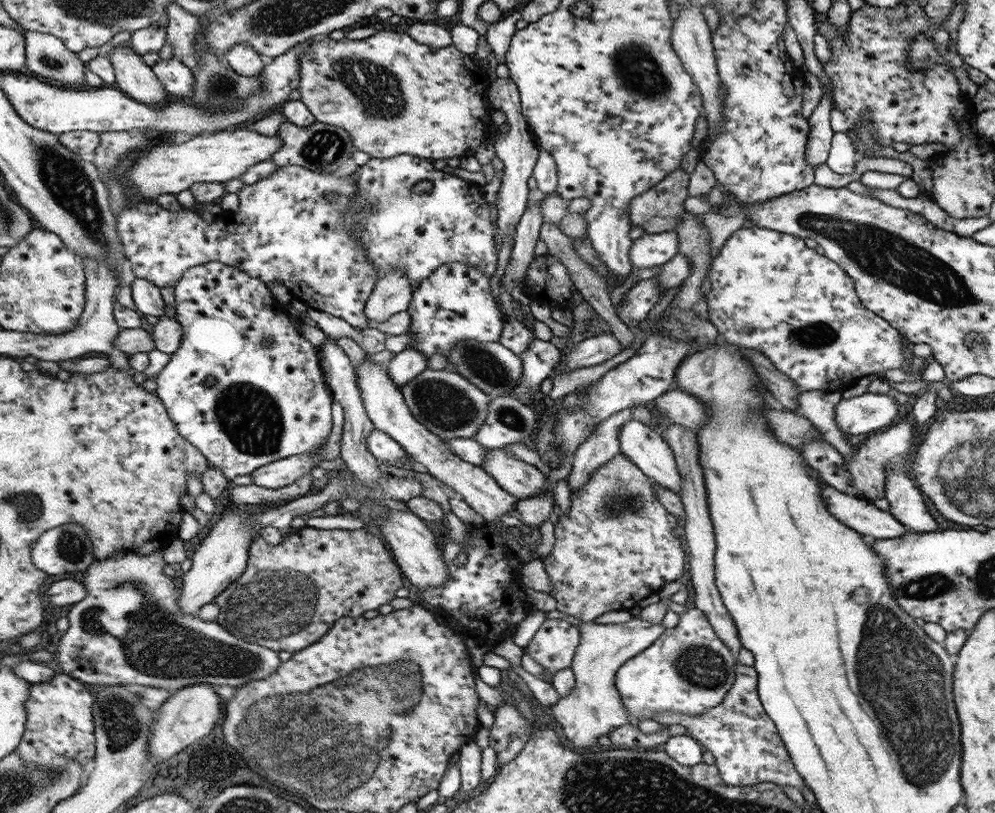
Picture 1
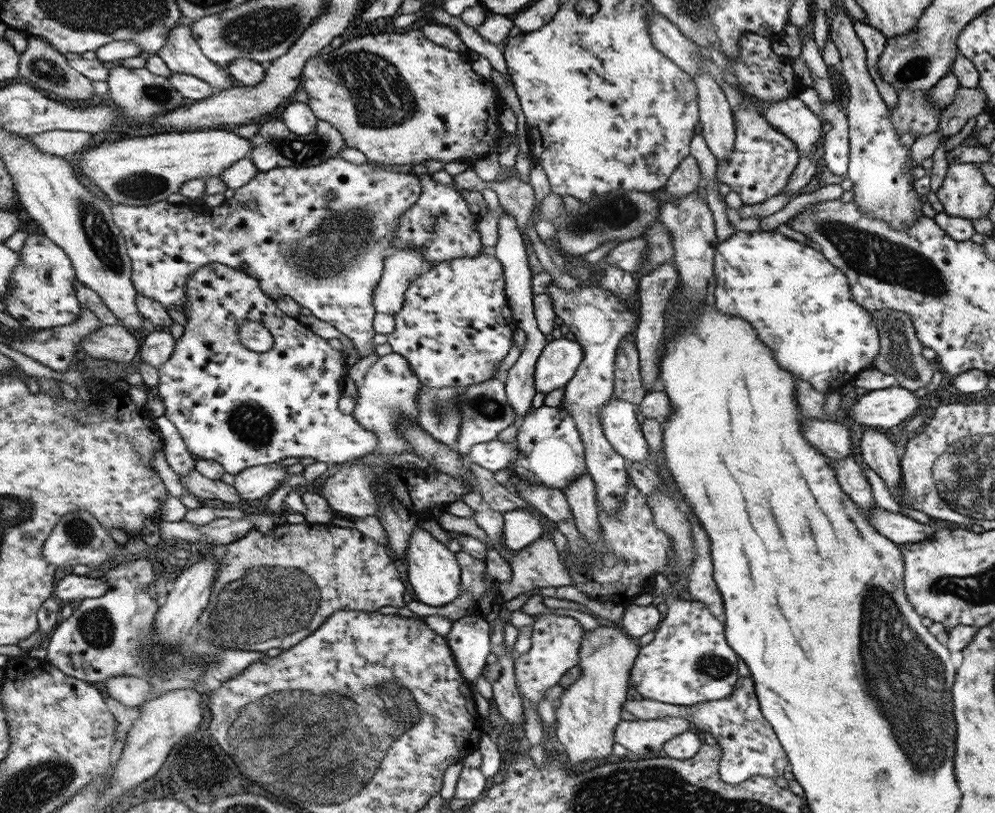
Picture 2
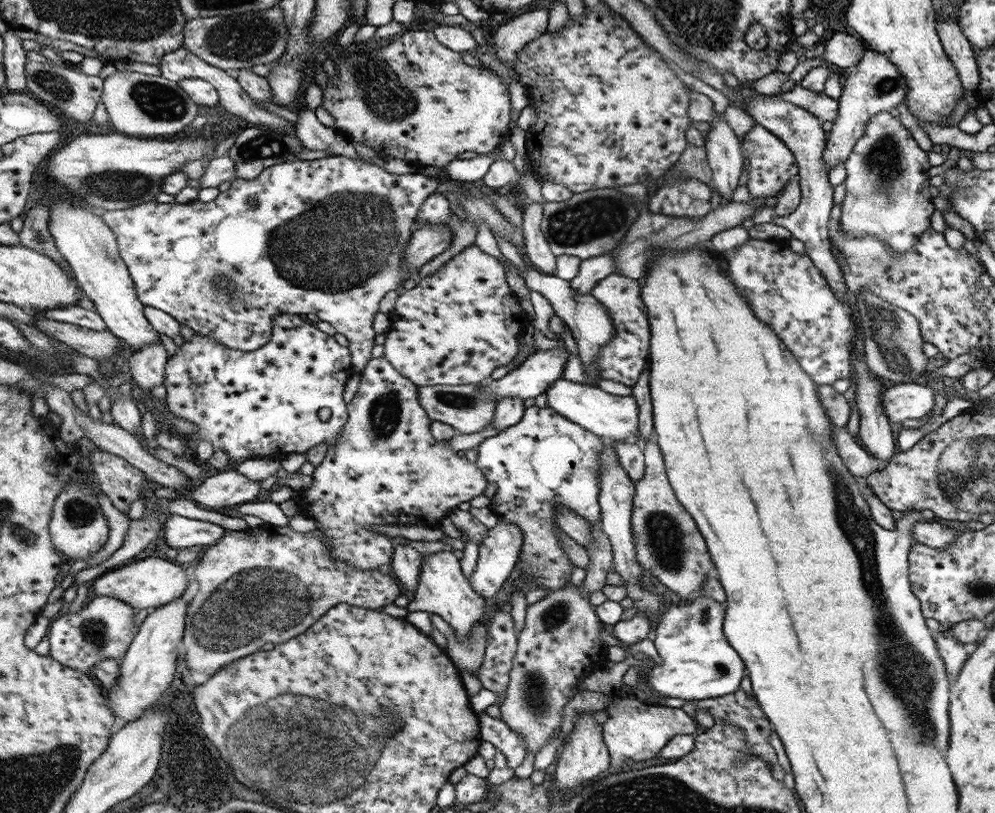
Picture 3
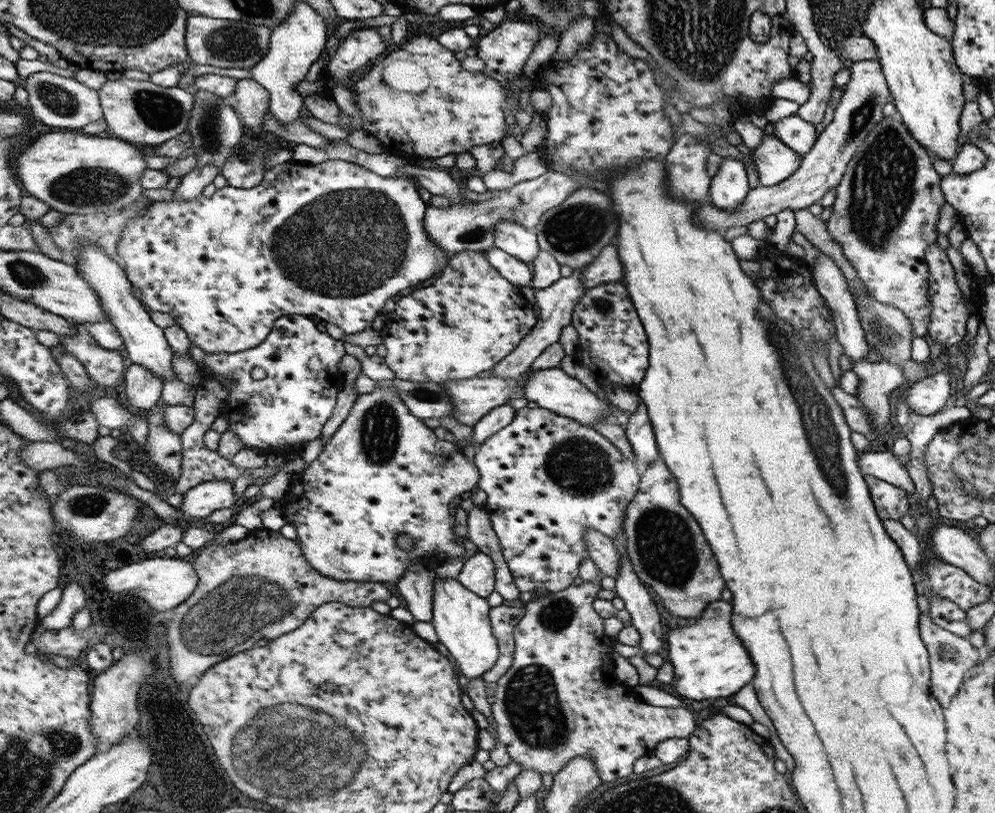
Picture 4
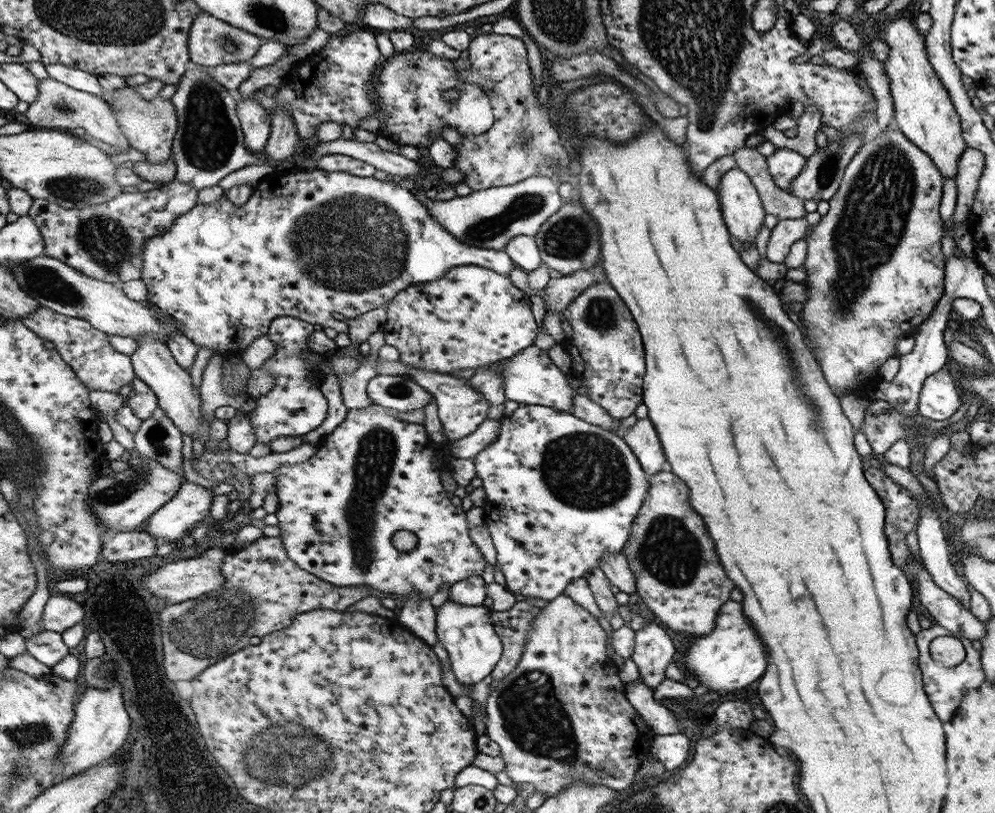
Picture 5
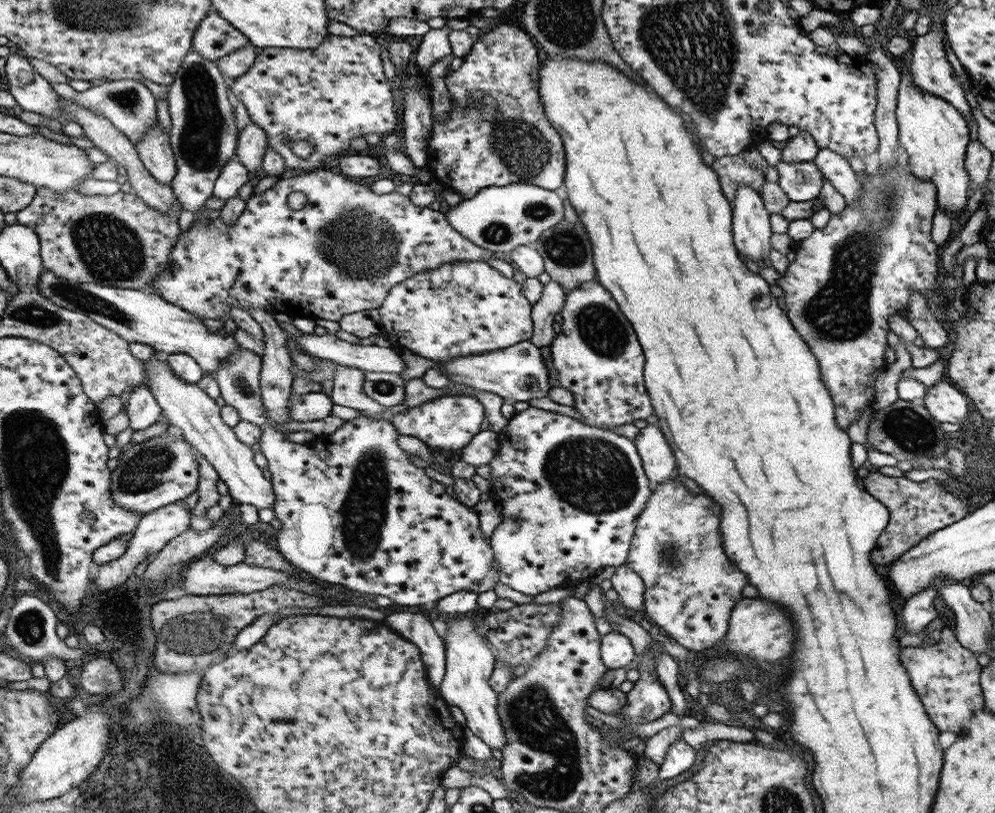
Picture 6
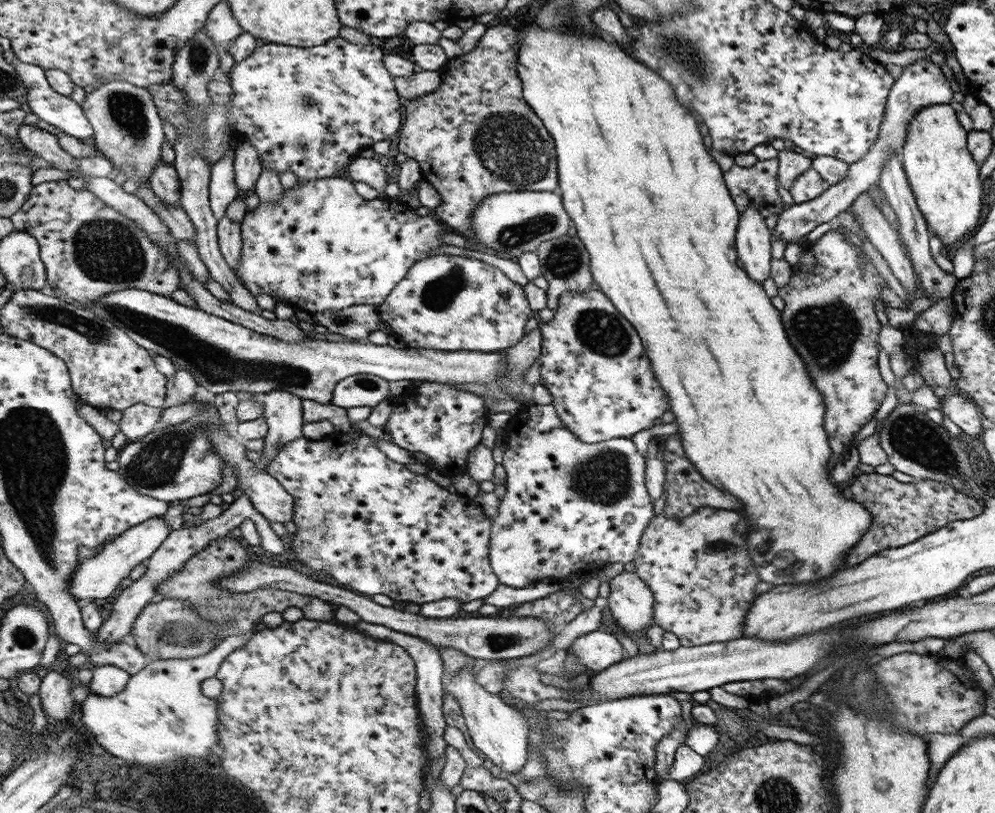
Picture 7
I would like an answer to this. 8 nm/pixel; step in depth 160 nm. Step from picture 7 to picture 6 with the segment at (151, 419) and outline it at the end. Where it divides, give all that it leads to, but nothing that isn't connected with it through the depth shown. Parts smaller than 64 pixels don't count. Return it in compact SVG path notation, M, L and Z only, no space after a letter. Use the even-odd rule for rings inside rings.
M136 388L130 398L128 406L124 407L129 418L129 426L134 431L141 431L152 426L162 417L162 409L154 399L154 395L149 388Z

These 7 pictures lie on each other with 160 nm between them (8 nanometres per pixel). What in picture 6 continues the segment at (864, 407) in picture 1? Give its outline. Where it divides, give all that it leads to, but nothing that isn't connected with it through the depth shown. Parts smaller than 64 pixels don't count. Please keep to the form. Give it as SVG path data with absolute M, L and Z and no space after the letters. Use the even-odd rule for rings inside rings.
M948 382L928 388L924 406L938 422L963 422L968 414L968 397Z

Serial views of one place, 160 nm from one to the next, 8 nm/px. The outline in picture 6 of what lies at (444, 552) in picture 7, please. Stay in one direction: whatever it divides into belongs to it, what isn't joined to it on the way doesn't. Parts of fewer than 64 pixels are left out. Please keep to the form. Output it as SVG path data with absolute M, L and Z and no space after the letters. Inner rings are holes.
M236 349L220 366L215 374L216 383L222 398L227 405L233 406L239 412L241 420L261 426L262 436L259 445L263 455L267 458L267 470L271 474L271 483L275 489L275 506L273 508L275 518L282 523L278 530L276 540L279 544L279 551L288 560L288 562L303 570L304 574L308 572L316 579L324 580L333 585L342 585L350 590L364 592L364 594L376 594L376 596L386 596L396 604L404 606L424 606L430 603L436 603L445 596L454 594L458 591L472 591L480 594L487 590L495 588L499 577L492 568L492 562L495 555L491 549L491 541L480 531L479 516L472 512L470 507L460 504L458 499L450 498L446 493L446 487L442 483L433 480L426 474L423 468L416 466L410 460L410 453L404 451L396 441L400 432L389 419L375 420L368 417L358 417L345 421L340 428L328 437L328 443L310 443L298 444L297 442L288 442L284 434L276 431L272 425L268 425L263 412L263 400L260 395L260 373L261 356L248 349Z

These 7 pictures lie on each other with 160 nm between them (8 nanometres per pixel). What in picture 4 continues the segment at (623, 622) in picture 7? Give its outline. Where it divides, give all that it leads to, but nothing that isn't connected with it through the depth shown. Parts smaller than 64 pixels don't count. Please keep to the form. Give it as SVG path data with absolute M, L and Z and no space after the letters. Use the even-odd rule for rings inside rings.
M586 530L583 539L588 556L592 559L604 576L616 578L619 574L621 556L613 539L596 530Z

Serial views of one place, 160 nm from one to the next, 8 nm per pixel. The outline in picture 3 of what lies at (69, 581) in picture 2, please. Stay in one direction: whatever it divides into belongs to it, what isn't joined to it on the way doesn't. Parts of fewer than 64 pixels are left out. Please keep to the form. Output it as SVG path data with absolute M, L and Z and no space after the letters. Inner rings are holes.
M144 558L134 561L130 566L124 566L120 570L106 571L106 576L94 579L90 584L90 595L101 597L111 596L126 601L136 610L146 608L153 610L159 606L167 605L171 600L182 596L188 586L188 579L184 575L186 566L182 566L174 560L156 558Z

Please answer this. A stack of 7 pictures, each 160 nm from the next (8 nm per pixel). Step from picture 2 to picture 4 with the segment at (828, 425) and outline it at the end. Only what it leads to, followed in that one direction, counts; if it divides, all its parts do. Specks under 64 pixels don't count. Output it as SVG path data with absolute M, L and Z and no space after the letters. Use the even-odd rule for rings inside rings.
M871 450L861 452L858 456L858 466L866 476L869 474L898 488L903 488L908 493L912 509L917 505L915 484L906 467L900 464L898 457L892 453Z

